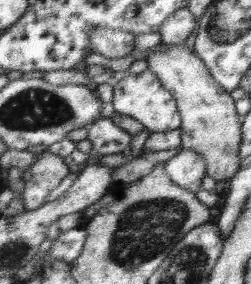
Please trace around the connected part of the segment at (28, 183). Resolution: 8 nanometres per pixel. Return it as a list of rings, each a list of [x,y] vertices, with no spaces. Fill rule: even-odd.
[[[43,151],[37,162],[22,172],[25,189],[20,206],[31,211],[46,203],[50,190],[54,190],[70,172],[64,161],[61,156]]]

